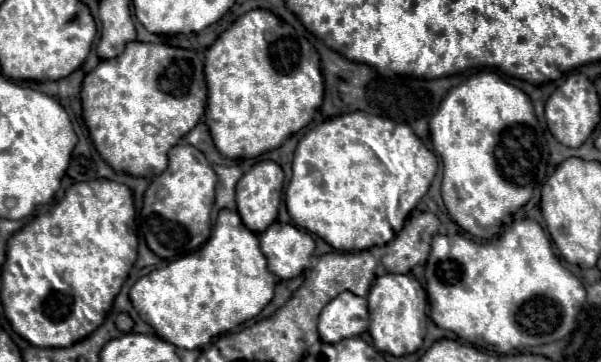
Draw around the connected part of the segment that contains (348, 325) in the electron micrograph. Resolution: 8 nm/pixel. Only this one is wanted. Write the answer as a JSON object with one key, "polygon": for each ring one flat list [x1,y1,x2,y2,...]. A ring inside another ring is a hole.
{"polygon":[[342,292,320,312,318,334,322,342,334,344,342,338,360,336,368,326,368,304,352,292]]}

